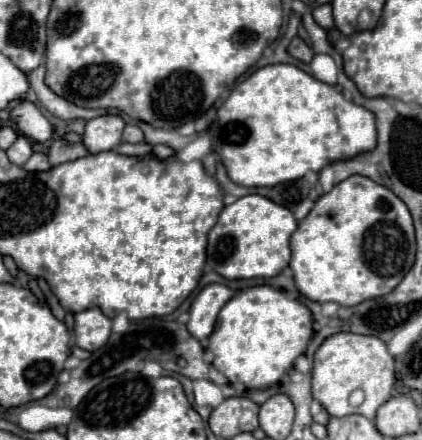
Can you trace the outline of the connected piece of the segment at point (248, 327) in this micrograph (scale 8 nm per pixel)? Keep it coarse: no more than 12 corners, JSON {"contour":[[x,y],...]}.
{"contour":[[273,286],[231,298],[209,336],[213,366],[271,388],[313,336]]}

